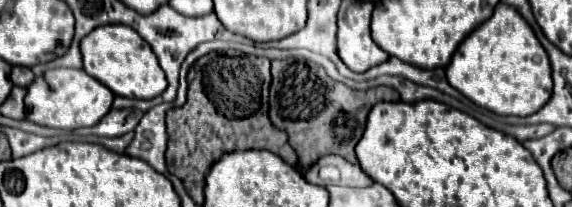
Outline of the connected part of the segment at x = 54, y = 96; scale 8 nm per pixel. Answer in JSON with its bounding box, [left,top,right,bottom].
[26,69,114,129]

